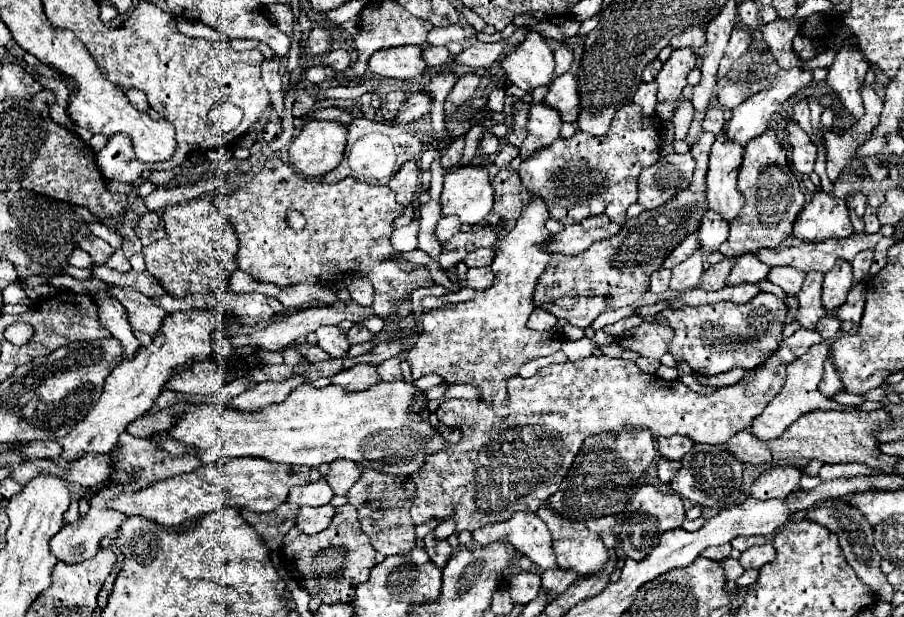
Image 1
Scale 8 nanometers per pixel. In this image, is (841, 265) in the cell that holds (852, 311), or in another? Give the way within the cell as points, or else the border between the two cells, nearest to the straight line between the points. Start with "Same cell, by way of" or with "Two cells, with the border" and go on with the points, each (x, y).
Two cells, with the border (826, 312), (835, 310), (836, 308), (843, 306), (846, 303), (848, 294), (850, 293), (852, 286), (855, 283)

